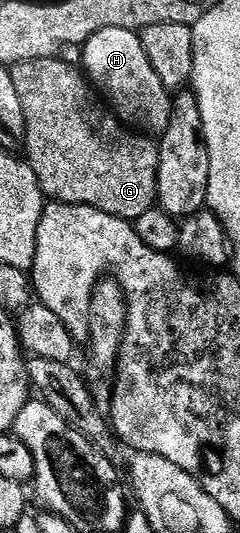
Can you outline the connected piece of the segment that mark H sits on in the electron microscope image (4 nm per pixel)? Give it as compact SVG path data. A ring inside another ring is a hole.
M117 26L99 30L82 44L82 51L84 51L85 67L83 70L87 78L101 92L104 90L108 94L107 102L125 120L133 119L137 123L135 124L137 128L148 133L156 133L152 131L163 133L167 130L168 123L172 120L174 99L169 88L162 85L154 65L150 65L150 57L146 57L143 38L137 32L118 29Z

